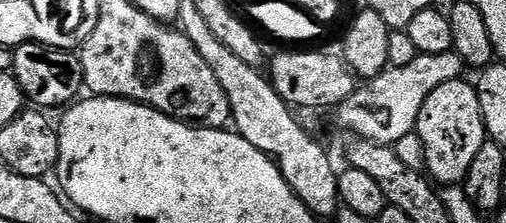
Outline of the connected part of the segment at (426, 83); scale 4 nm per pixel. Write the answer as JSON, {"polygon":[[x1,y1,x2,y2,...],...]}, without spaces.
{"polygon":[[453,50,420,55,410,61,410,65,389,67,378,77,367,80,347,101,335,108,334,115,346,130,353,131,353,136,394,145,402,141,402,137,415,132,418,113,422,113,426,97,430,97,430,93,434,93,438,85,461,78,465,71,462,57,458,57]]}

